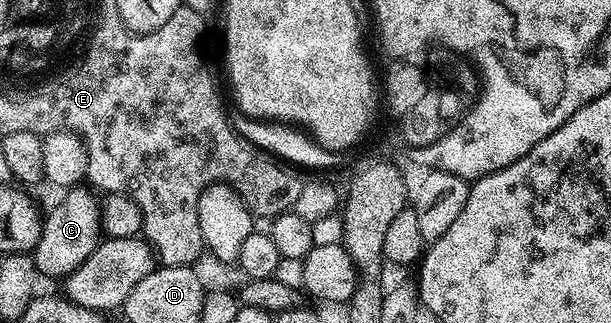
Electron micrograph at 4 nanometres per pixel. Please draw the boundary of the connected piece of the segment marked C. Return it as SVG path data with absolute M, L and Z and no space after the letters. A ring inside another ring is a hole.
M77 186L65 191L61 195L64 197L61 198L60 205L49 216L47 214L43 217L40 226L40 237L34 251L31 253L31 258L36 263L36 271L41 277L57 276L57 278L63 278L69 276L71 272L78 270L78 266L82 266L82 262L86 262L86 258L90 258L90 254L96 249L96 245L100 243L102 239L100 231L100 207L97 197L94 198L91 194L93 195L84 186Z

